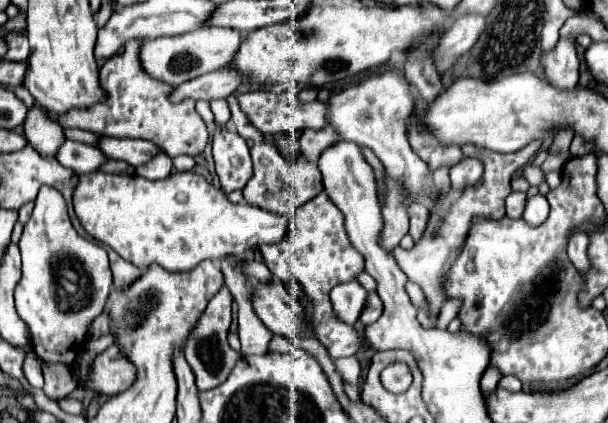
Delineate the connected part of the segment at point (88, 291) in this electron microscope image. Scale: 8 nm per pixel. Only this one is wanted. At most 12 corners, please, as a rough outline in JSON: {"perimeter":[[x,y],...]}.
{"perimeter":[[40,187],[16,309],[44,363],[72,365],[112,289],[106,251]]}

